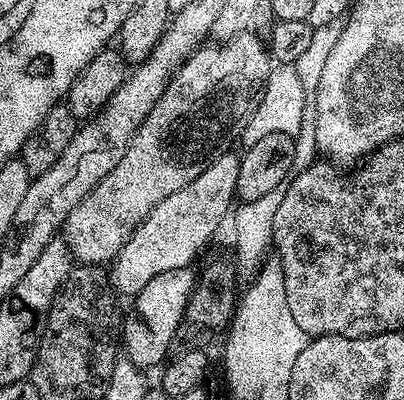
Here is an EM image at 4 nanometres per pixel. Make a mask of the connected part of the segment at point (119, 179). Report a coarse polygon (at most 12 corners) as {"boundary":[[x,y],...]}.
{"boundary":[[252,35],[176,71],[122,162],[70,210],[104,266],[243,133],[274,67]]}

